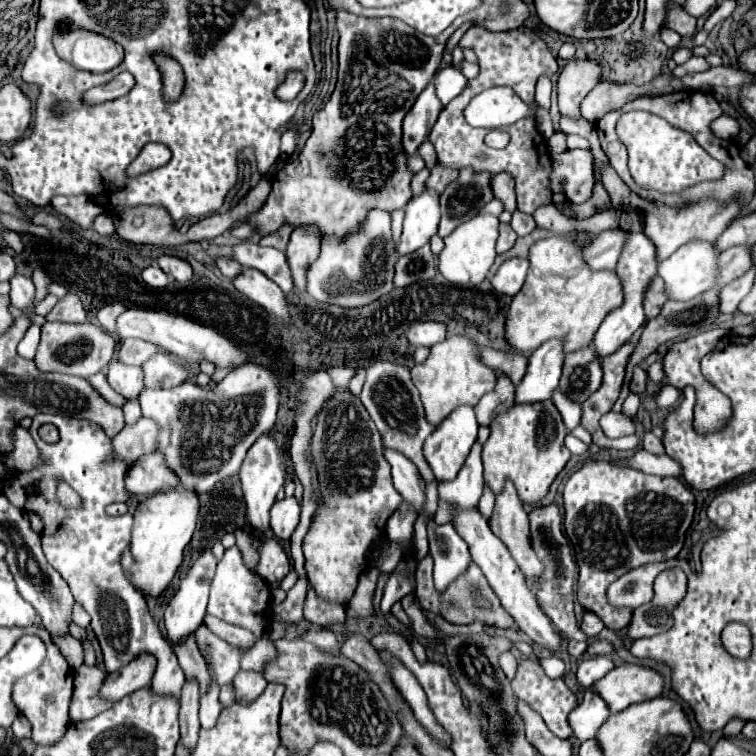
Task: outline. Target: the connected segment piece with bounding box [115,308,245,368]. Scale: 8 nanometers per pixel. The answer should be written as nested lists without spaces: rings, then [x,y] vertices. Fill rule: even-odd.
[[[143,308],[125,310],[117,318],[115,336],[119,340],[139,338],[139,340],[157,344],[163,352],[171,352],[171,354],[179,356],[181,360],[187,360],[187,364],[199,364],[203,358],[215,362],[221,368],[223,366],[241,366],[241,364],[245,364],[245,356],[235,346],[231,346],[231,342],[225,336],[219,336],[219,332],[215,332],[213,328],[201,326],[197,322],[191,322],[183,316],[175,316],[175,314],[169,314],[169,312],[143,310]]]

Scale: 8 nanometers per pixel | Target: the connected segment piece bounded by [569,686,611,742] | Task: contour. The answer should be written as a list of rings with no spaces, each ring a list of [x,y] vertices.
[[[593,686],[585,688],[583,702],[569,716],[573,736],[577,736],[581,742],[589,740],[591,736],[595,736],[595,732],[599,732],[599,728],[609,718],[609,714],[611,712],[609,712],[605,700],[593,690]]]

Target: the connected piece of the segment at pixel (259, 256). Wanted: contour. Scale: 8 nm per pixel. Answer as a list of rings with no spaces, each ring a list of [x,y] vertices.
[[[241,242],[233,246],[233,260],[237,260],[245,268],[255,268],[263,272],[269,280],[273,280],[285,294],[293,290],[293,280],[291,272],[285,262],[285,252],[275,250],[275,248],[263,248],[259,244],[249,244]]]

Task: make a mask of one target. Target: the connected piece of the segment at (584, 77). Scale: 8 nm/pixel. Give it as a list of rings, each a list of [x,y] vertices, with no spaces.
[[[569,60],[559,76],[559,110],[563,116],[577,118],[581,116],[579,104],[587,92],[599,82],[601,68],[591,60]]]

